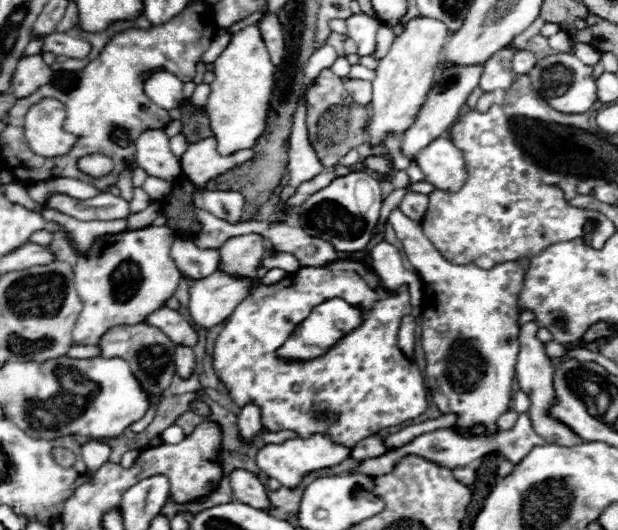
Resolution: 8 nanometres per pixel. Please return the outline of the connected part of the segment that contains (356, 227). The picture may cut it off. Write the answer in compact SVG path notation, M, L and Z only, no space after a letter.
M348 172L346 176L336 176L326 188L314 192L300 208L300 224L310 236L318 236L330 242L340 252L362 250L374 232L378 212L382 206L380 182L366 172Z

